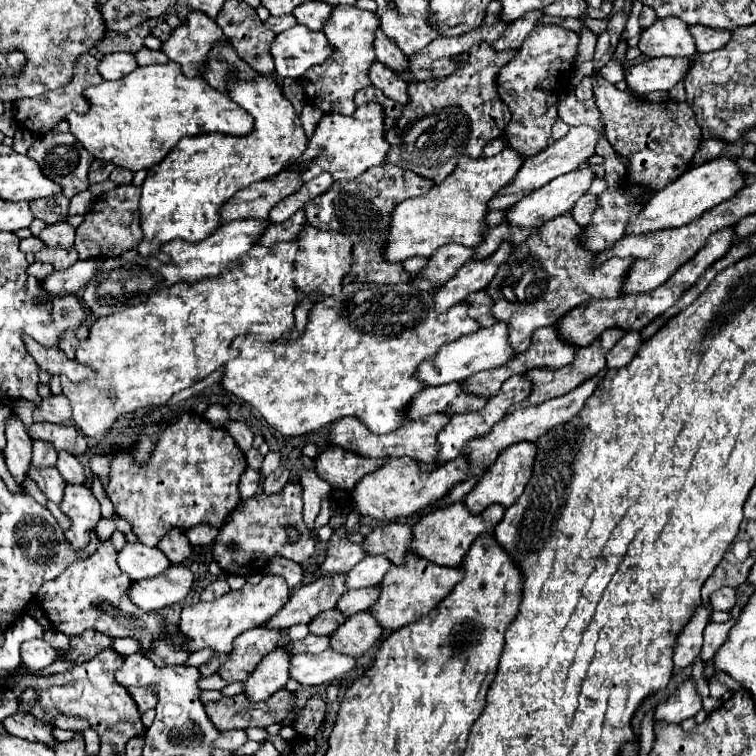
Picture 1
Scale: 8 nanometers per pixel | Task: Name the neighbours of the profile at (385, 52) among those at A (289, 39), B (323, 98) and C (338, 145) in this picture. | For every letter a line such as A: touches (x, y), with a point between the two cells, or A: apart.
A: apart
B: touches (372, 42)
C: apart

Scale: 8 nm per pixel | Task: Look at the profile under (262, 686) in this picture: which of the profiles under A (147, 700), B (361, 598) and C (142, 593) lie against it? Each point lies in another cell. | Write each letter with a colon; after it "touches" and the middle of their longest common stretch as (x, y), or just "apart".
A: apart
B: apart
C: apart

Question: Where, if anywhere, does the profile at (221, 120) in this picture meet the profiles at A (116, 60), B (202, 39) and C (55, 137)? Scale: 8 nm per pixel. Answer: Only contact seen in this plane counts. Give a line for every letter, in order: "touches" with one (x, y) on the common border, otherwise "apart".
A: touches (122, 76)
B: touches (182, 71)
C: touches (78, 139)

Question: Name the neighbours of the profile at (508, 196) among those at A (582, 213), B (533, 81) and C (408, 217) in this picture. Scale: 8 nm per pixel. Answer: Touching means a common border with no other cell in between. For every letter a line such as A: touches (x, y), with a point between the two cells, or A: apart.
A: apart
B: touches (536, 153)
C: touches (505, 184)

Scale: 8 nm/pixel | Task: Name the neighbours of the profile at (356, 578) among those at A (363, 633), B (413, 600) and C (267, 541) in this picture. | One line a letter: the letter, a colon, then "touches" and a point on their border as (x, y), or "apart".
A: apart
B: touches (384, 575)
C: apart

